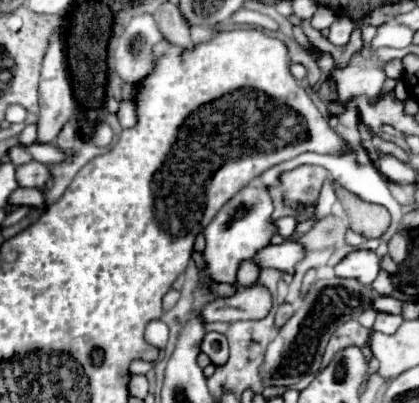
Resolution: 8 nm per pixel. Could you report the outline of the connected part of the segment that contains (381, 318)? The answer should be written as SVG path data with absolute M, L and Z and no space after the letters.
M376 313L376 323L374 323L374 329L376 331L382 331L382 333L394 333L400 323L402 323L402 315L392 315L392 313Z

